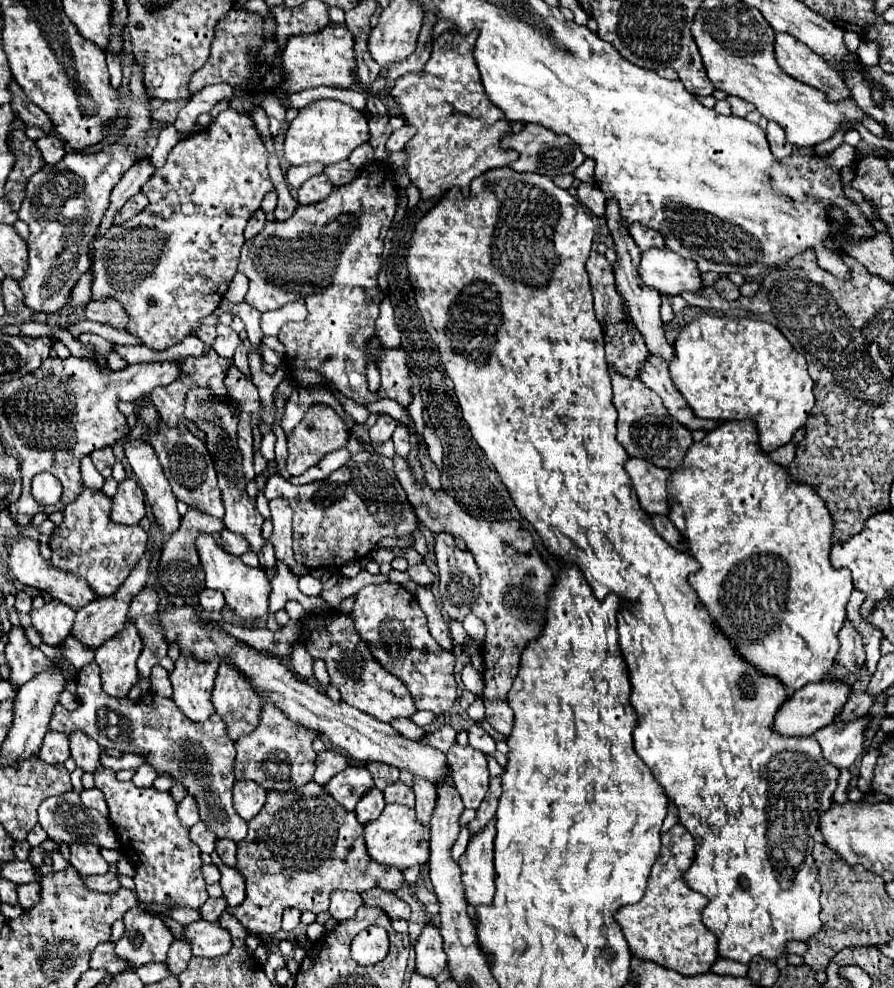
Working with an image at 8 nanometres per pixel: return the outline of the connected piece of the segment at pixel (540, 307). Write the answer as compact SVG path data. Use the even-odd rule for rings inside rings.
M511 167L491 169L485 175L477 177L471 183L471 195L465 197L458 187L450 189L435 206L428 211L415 225L411 247L407 251L407 265L411 275L411 285L415 289L417 307L421 311L423 323L427 333L431 335L433 343L439 349L441 361L447 367L455 383L455 393L463 411L463 419L467 421L473 439L483 449L487 459L495 465L501 481L509 489L509 495L519 509L519 513L539 531L545 547L563 561L575 563L587 583L591 585L593 594L600 600L602 593L619 593L629 601L629 607L621 607L617 621L619 621L619 645L629 667L629 681L631 681L631 705L637 713L637 727L633 733L635 739L635 753L641 761L651 769L653 779L663 785L665 795L675 801L679 811L679 823L697 839L695 845L695 861L689 871L683 875L685 883L705 895L709 899L707 907L703 909L703 923L709 931L713 931L719 939L719 957L739 961L749 965L753 957L763 957L775 963L779 957L787 955L789 941L809 941L821 929L821 885L817 883L817 869L811 857L813 851L813 835L819 825L819 815L831 805L833 791L837 787L839 769L829 765L821 757L821 747L813 737L781 737L779 733L771 731L773 715L779 705L789 697L787 689L779 685L777 679L767 677L747 665L731 643L719 633L719 629L711 623L707 609L699 603L695 591L687 583L687 575L699 571L699 563L671 547L667 541L659 537L653 529L649 515L639 507L637 495L631 487L631 479L623 469L625 459L629 457L625 449L615 439L615 423L617 411L611 403L611 379L607 373L605 361L605 343L603 343L603 327L595 319L593 309L593 295L587 279L585 263L591 253L593 245L593 231L595 223L593 217L583 209L583 205L565 189L559 189L549 177L545 175L531 175L531 173L515 173Z

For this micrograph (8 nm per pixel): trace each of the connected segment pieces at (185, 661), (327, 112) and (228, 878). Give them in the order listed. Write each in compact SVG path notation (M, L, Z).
M183 655L177 659L175 671L169 675L173 685L173 701L191 721L201 723L215 713L211 705L211 691L217 669L219 661L201 663Z
M321 99L315 101L303 109L299 109L297 117L291 121L287 135L285 135L285 159L291 165L303 165L303 163L321 163L321 165L333 165L339 161L345 161L351 151L363 143L369 141L369 129L367 121L361 111L333 99Z
M219 865L219 871L221 871L221 889L223 889L223 897L227 899L227 903L231 907L243 903L245 899L245 881L243 877L237 873L237 869L233 867L227 867L227 865Z

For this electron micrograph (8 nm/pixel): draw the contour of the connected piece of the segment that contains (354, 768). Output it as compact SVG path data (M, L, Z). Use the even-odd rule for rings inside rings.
M349 765L323 787L339 805L353 811L359 797L373 787L373 779L365 765Z

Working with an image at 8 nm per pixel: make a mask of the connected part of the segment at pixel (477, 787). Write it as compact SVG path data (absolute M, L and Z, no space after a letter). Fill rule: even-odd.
M455 745L447 751L453 769L453 783L465 808L477 810L489 791L489 771L485 755L473 747Z

